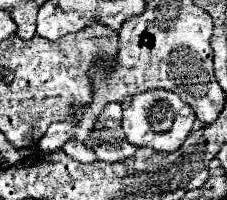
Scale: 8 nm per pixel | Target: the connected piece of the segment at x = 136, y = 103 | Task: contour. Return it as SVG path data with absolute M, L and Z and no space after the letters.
M149 90L137 96L129 96L121 102L123 106L123 130L131 144L149 146L159 152L175 152L183 146L185 138L193 130L195 112L177 98L177 94L169 94L167 90Z

